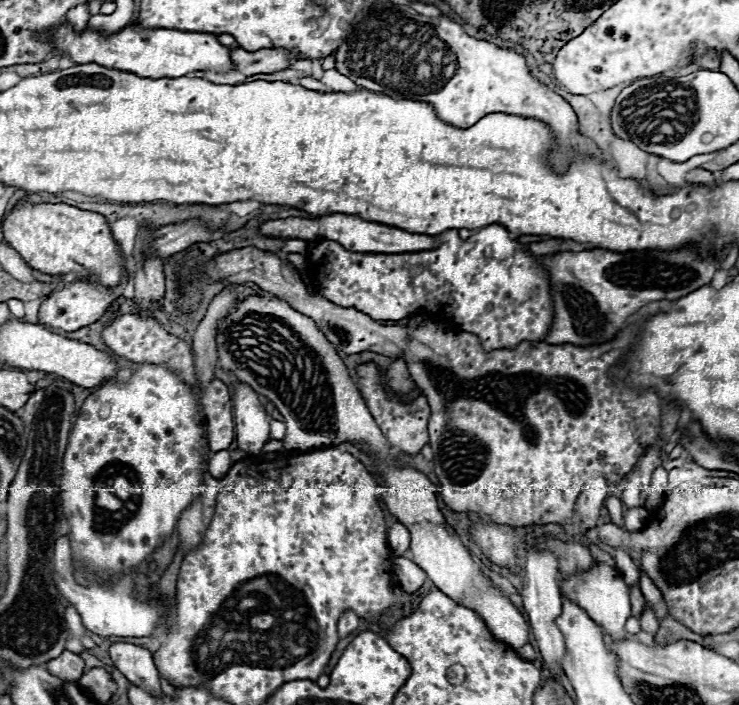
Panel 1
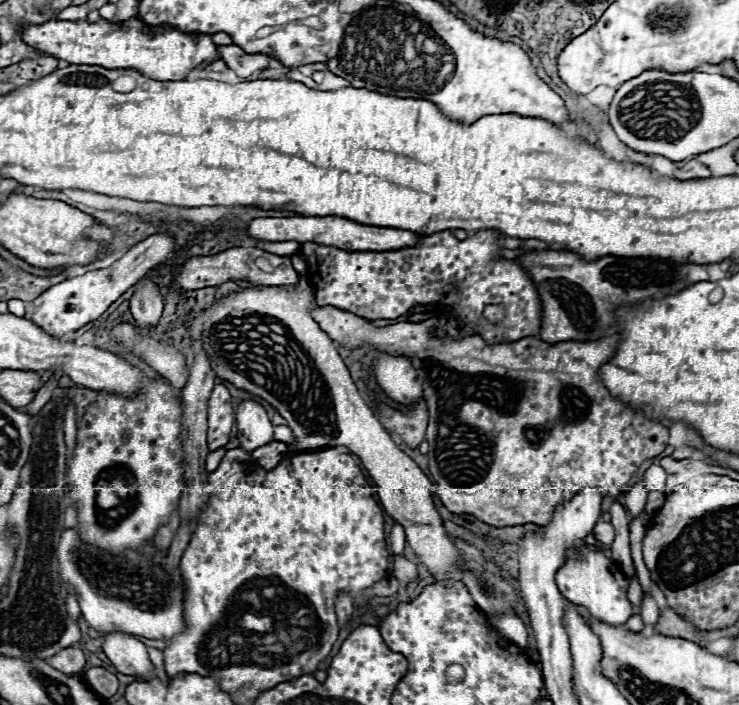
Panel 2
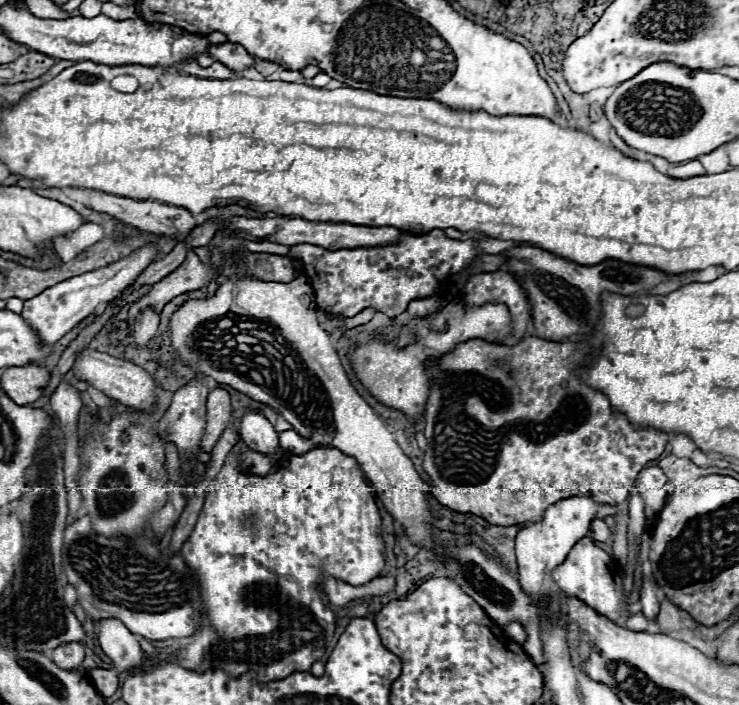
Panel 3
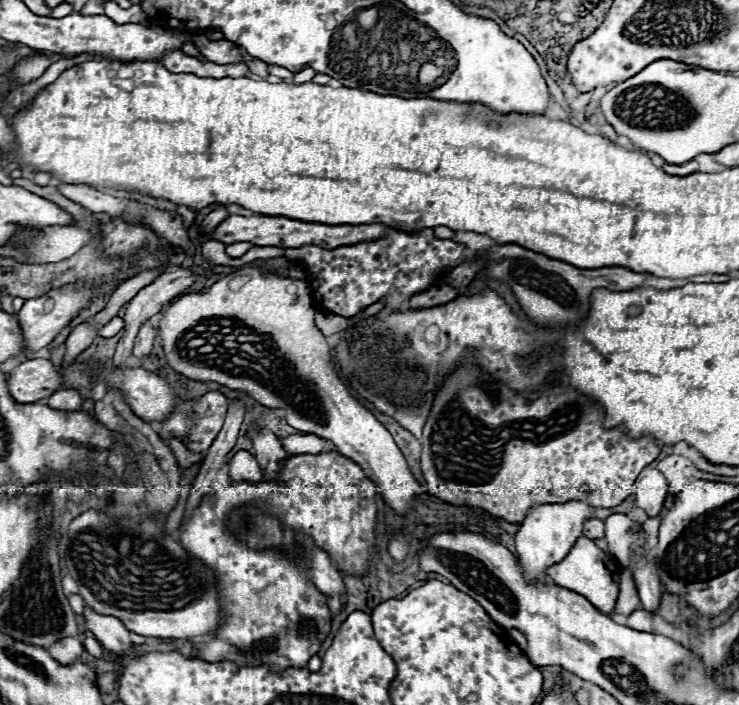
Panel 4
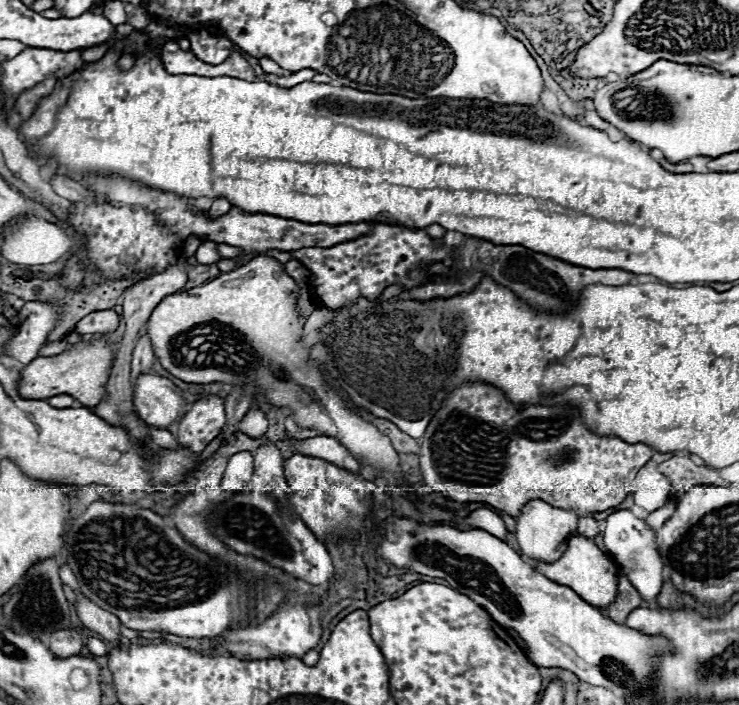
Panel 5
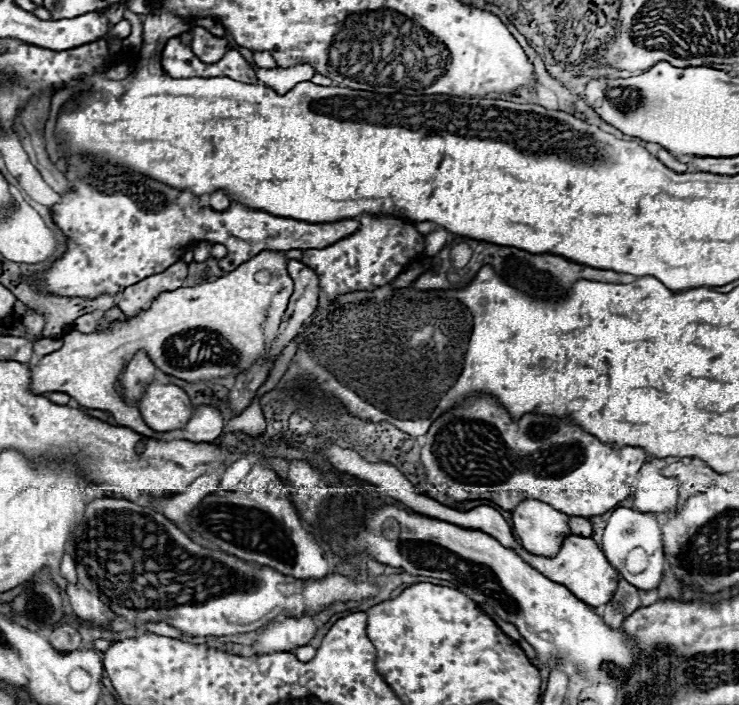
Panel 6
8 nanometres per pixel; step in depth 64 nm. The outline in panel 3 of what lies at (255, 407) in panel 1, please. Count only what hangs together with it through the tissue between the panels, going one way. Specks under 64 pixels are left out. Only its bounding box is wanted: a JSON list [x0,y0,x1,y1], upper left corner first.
[240,412,284,460]

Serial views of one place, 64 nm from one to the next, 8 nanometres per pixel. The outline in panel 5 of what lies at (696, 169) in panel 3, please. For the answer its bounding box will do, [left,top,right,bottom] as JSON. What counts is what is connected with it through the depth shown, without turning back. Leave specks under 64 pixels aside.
[660,156,692,174]

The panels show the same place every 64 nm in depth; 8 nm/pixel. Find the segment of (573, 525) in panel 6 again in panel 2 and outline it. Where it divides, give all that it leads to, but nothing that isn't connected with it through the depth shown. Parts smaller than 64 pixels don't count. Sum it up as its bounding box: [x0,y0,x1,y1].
[592,522,614,544]

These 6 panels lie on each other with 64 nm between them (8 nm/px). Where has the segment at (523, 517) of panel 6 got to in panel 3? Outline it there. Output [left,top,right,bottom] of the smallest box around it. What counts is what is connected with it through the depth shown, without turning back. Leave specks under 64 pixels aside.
[516,494,598,598]

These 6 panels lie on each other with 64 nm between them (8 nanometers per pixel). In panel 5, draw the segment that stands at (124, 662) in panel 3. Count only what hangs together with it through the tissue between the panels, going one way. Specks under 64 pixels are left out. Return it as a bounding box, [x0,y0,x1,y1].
[76,590,120,642]

